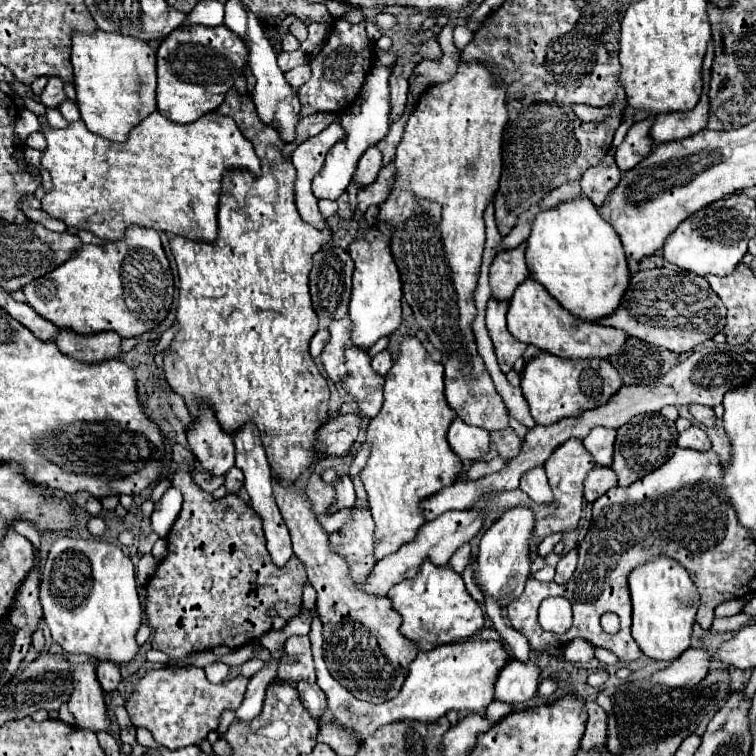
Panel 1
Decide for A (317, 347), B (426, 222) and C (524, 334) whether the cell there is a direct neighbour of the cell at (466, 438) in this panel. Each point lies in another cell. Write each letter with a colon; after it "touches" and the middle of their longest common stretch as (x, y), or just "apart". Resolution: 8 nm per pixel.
A: apart
B: touches (472, 425)
C: apart

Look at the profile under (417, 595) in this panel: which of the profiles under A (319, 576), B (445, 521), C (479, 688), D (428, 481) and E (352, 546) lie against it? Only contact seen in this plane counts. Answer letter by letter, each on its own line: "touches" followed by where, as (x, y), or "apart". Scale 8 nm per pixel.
A: touches (401, 623)
B: touches (417, 573)
C: touches (436, 646)
D: apart
E: apart

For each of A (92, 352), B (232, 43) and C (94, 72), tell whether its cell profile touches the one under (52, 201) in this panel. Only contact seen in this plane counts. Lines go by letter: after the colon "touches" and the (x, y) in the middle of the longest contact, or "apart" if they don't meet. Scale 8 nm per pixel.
A: apart
B: touches (182, 123)
C: touches (110, 139)

